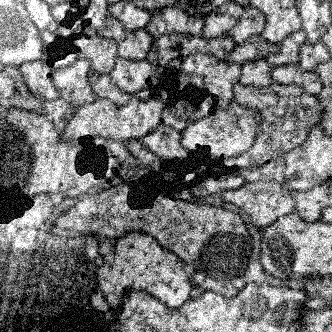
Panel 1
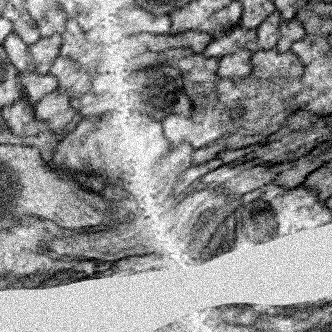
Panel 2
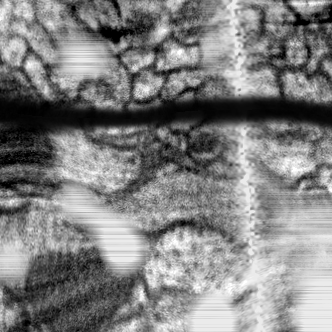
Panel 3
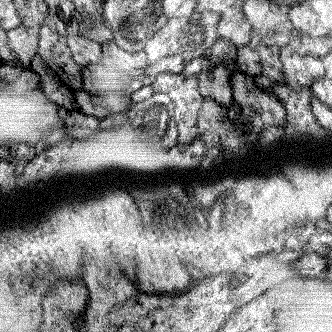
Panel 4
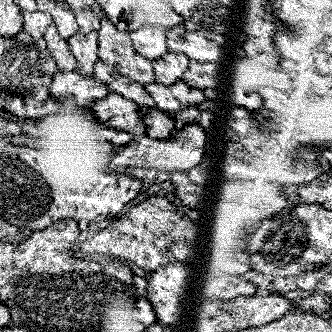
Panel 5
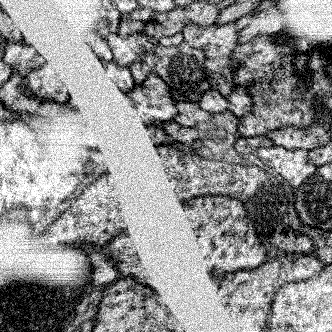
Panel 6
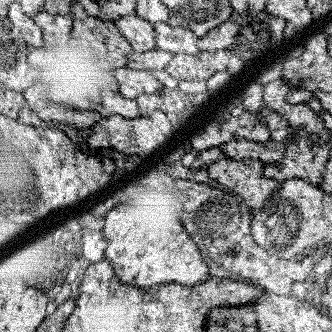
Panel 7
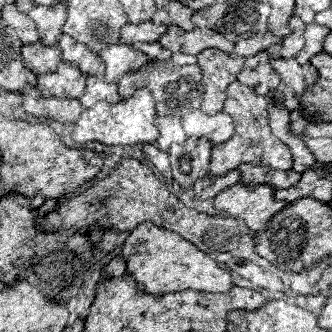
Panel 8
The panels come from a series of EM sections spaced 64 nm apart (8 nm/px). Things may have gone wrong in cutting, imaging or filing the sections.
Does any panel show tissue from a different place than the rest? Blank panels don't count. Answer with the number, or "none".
none

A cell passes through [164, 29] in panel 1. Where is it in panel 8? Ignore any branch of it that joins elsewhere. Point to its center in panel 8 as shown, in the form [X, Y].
[169, 13]

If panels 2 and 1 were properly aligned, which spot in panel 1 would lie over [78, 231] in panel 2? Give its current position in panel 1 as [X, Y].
[81, 196]

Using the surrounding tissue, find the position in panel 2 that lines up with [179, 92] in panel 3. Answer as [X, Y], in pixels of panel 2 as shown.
[136, 54]

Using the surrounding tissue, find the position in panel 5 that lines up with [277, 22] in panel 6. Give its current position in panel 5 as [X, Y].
[251, 101]

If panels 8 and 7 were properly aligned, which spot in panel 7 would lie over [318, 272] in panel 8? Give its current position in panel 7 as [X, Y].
[311, 260]

